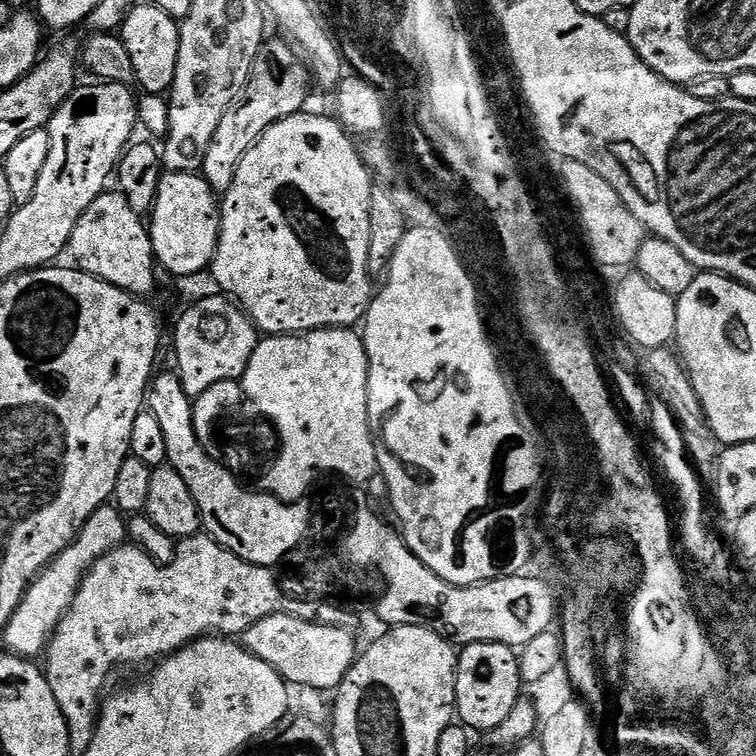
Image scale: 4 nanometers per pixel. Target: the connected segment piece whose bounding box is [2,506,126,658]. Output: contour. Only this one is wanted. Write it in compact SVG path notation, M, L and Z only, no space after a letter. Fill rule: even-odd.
M105 506L99 508L96 513L82 526L82 530L76 535L75 540L68 545L66 550L62 550L60 555L32 581L26 590L18 610L10 618L10 622L2 629L4 636L3 647L7 651L25 658L36 658L47 649L48 641L52 639L52 631L58 626L58 622L66 614L66 610L72 605L72 600L76 597L76 592L84 580L84 575L95 566L96 561L104 557L107 552L121 547L126 540L126 520L119 508L115 506Z

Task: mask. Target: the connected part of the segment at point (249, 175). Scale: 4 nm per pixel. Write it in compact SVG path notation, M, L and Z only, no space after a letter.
M311 111L296 112L290 118L274 122L258 138L258 142L240 160L238 174L234 174L234 186L223 193L220 204L220 237L216 257L212 259L210 273L223 295L231 298L243 308L249 320L265 337L299 336L301 332L313 332L323 328L352 328L359 325L368 315L374 295L374 277L368 270L370 254L370 198L374 187L374 176L361 156L361 149L355 148L353 137L333 118L311 116Z

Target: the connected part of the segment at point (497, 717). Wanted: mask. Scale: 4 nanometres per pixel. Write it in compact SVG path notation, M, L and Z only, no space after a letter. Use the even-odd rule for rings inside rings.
M466 644L456 657L455 715L473 733L493 732L522 699L520 658L505 644ZM476 731L476 732L475 732Z

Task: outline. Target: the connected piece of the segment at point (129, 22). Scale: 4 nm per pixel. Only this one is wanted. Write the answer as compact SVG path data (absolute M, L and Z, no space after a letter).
M155 2L137 3L118 29L133 63L135 83L144 87L148 94L164 94L171 89L174 74L178 70L178 46L180 45L180 24L170 14L166 14Z

